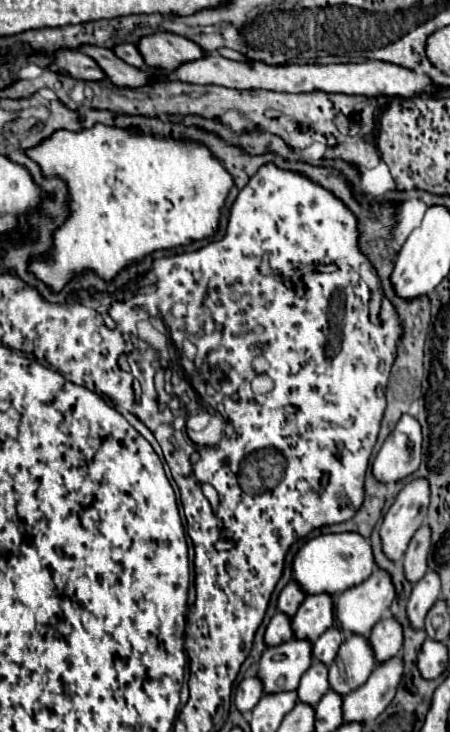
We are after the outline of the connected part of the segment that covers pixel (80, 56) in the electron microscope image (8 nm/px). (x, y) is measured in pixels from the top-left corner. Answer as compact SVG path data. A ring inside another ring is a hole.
M63 50L57 54L55 64L73 78L81 78L81 80L103 80L105 78L105 72L101 70L101 66L97 66L97 62L83 52Z

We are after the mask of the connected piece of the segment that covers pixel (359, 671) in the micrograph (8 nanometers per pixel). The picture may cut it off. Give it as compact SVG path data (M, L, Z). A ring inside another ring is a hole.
M347 634L345 642L339 646L337 658L329 666L329 684L337 694L347 696L367 682L373 668L373 650L367 638Z

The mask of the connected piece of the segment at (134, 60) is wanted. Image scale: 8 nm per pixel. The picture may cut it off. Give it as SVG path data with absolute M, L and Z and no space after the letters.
M117 44L113 52L115 52L121 60L125 60L127 64L131 64L131 66L137 66L137 68L145 66L145 60L141 58L137 46L133 46L133 44Z

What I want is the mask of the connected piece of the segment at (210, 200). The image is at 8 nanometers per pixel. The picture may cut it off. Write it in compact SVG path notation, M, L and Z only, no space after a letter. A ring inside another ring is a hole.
M97 124L83 132L57 130L43 144L27 150L45 176L59 176L69 184L71 218L55 232L55 252L47 262L33 262L31 272L59 292L79 272L93 270L103 280L113 280L129 262L155 250L169 250L211 236L219 226L223 202L233 186L231 174L211 152L193 142L157 138L139 130L121 130Z

